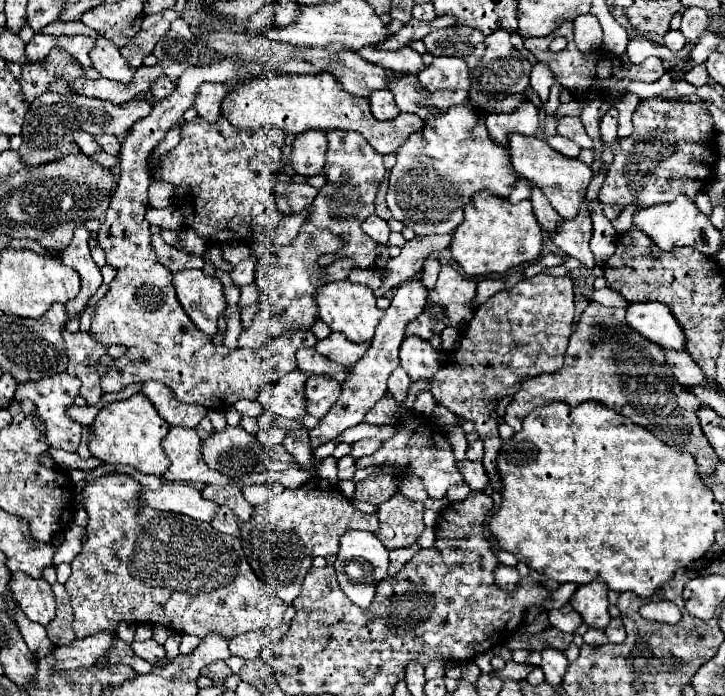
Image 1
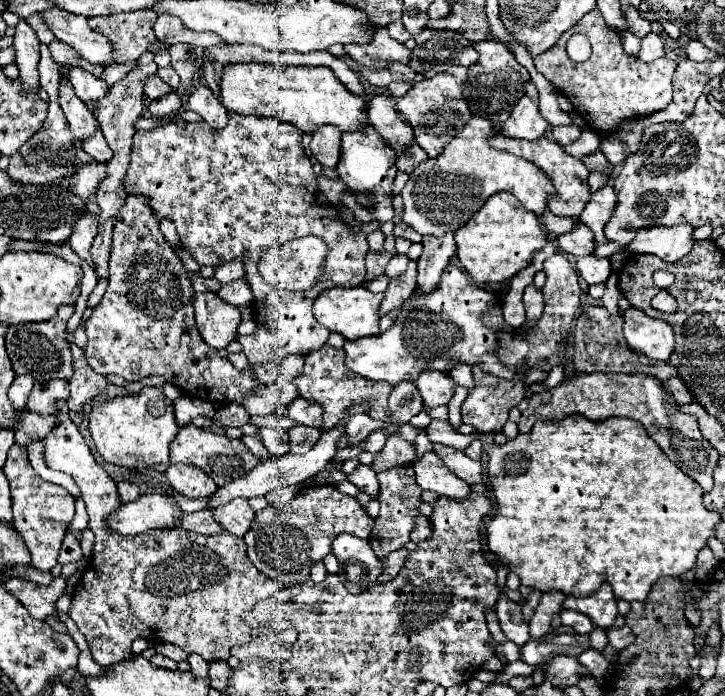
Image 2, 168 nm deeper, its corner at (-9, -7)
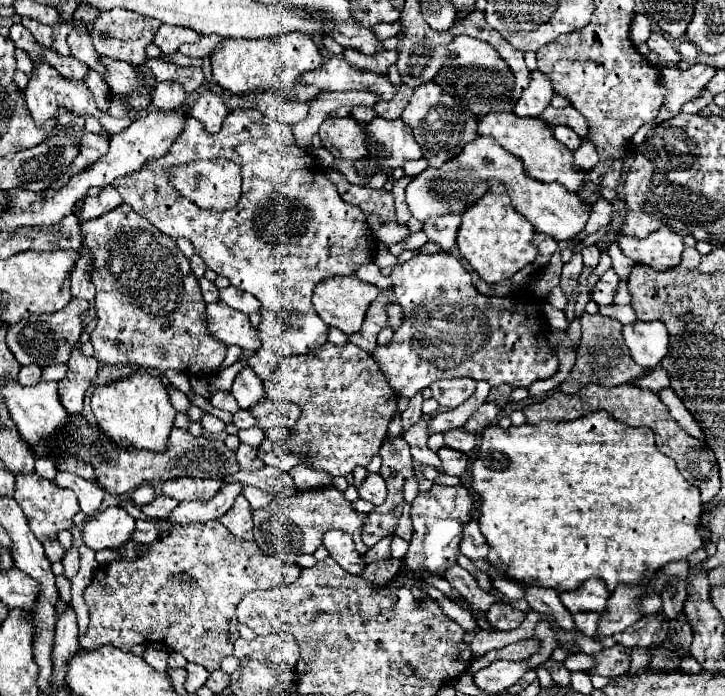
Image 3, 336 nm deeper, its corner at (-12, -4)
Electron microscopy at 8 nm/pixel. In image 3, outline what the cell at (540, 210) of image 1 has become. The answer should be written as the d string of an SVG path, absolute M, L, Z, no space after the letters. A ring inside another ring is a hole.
M594 243L592 245L586 245L582 249L582 259L584 259L584 265L596 267L598 265L598 259L600 259L600 249Z

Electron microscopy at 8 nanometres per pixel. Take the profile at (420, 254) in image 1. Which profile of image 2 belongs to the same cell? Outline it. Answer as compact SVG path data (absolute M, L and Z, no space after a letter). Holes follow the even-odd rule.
M411 260L403 274L389 280L389 286L385 290L385 298L381 302L381 316L385 316L391 310L399 308L401 302L405 302L413 294L413 290L417 288L415 278L417 278L417 264Z

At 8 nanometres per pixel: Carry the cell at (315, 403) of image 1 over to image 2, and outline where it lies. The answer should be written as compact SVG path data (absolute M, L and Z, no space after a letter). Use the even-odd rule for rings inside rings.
M299 396L297 400L293 400L293 404L289 404L289 408L285 410L285 416L291 418L293 422L297 422L297 424L319 428L321 426L323 412L321 412L321 406L319 404L301 400L301 396Z

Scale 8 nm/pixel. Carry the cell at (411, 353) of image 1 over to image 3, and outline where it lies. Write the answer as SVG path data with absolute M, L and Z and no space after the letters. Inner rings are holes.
M468 377L460 379L440 379L432 383L432 397L448 409L456 409L460 403L464 403L476 389L476 381Z

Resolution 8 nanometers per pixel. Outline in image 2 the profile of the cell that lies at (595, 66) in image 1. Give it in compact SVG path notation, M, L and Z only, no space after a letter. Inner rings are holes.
M599 10L589 12L581 22L569 28L547 52L534 56L533 63L538 72L571 100L573 108L593 132L599 132L599 136L613 134L625 120L637 120L663 110L671 102L671 78L673 68L677 68L677 62L673 64L673 60L665 56L645 64L639 58L625 54L621 34L605 24ZM574 34L583 34L591 42L593 54L585 62L573 62L565 52L565 44Z

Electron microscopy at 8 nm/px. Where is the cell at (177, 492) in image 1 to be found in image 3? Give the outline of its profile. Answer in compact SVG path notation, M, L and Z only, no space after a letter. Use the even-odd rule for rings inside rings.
M108 507L102 513L92 515L84 529L84 543L94 549L114 549L128 541L134 533L134 517L128 515L122 507Z

